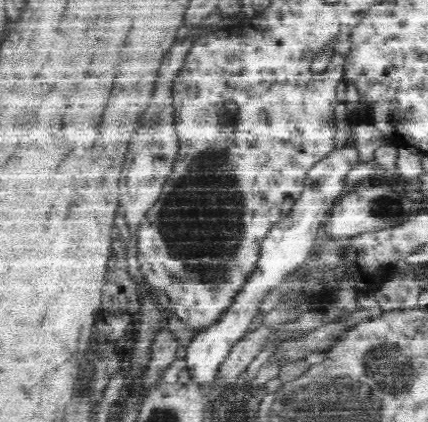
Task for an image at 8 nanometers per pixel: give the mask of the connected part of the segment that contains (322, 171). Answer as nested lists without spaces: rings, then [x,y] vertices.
[[[345,145],[343,148],[332,148],[332,151],[321,160],[306,175],[302,192],[290,206],[290,210],[283,218],[274,224],[268,234],[262,238],[258,260],[254,262],[252,272],[246,276],[242,286],[236,290],[230,305],[226,305],[224,312],[214,318],[210,324],[198,328],[187,346],[187,370],[196,382],[208,382],[214,378],[218,366],[226,360],[228,352],[243,334],[250,328],[252,318],[260,311],[268,292],[278,288],[292,272],[306,263],[313,252],[314,239],[320,238],[320,230],[332,204],[345,192],[344,185],[348,173],[359,162],[360,151],[357,145]]]

